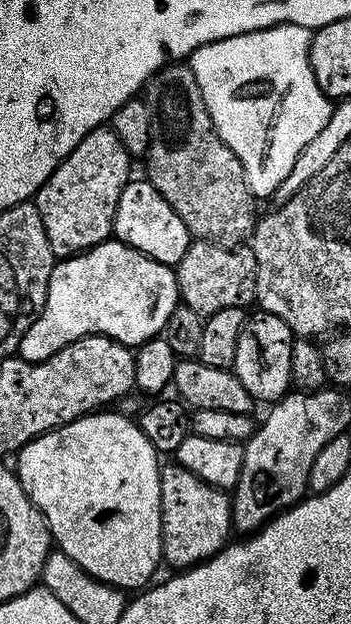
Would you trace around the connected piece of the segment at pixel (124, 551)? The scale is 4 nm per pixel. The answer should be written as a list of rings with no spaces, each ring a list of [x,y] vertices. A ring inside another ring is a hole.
[[[112,411],[88,413],[26,442],[18,450],[16,476],[48,524],[57,550],[68,555],[95,581],[123,591],[140,591],[153,580],[164,555],[160,514],[162,461],[131,416],[108,412]]]

